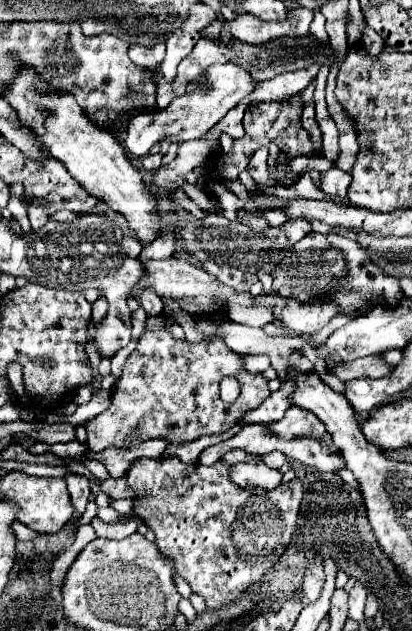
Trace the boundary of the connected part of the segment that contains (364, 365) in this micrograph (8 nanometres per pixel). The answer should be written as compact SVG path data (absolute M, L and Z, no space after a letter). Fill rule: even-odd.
M366 356L366 358L357 358L349 364L335 367L332 375L346 382L360 376L368 376L369 378L380 378L384 374L388 374L392 370L392 366L384 364L382 360L374 358L374 356Z

